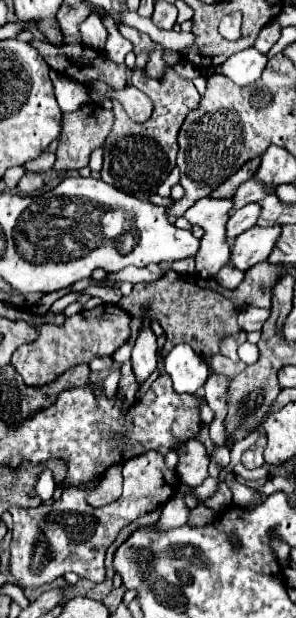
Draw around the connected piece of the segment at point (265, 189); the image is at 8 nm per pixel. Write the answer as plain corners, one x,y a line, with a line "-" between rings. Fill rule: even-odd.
255,176
249,178
247,182
243,182
243,184
237,188
237,192
235,192
235,196
233,196
233,202
235,202
233,212
239,210
239,208
245,206
245,204
263,200
267,194
275,194
275,186
265,186
265,184
261,184

